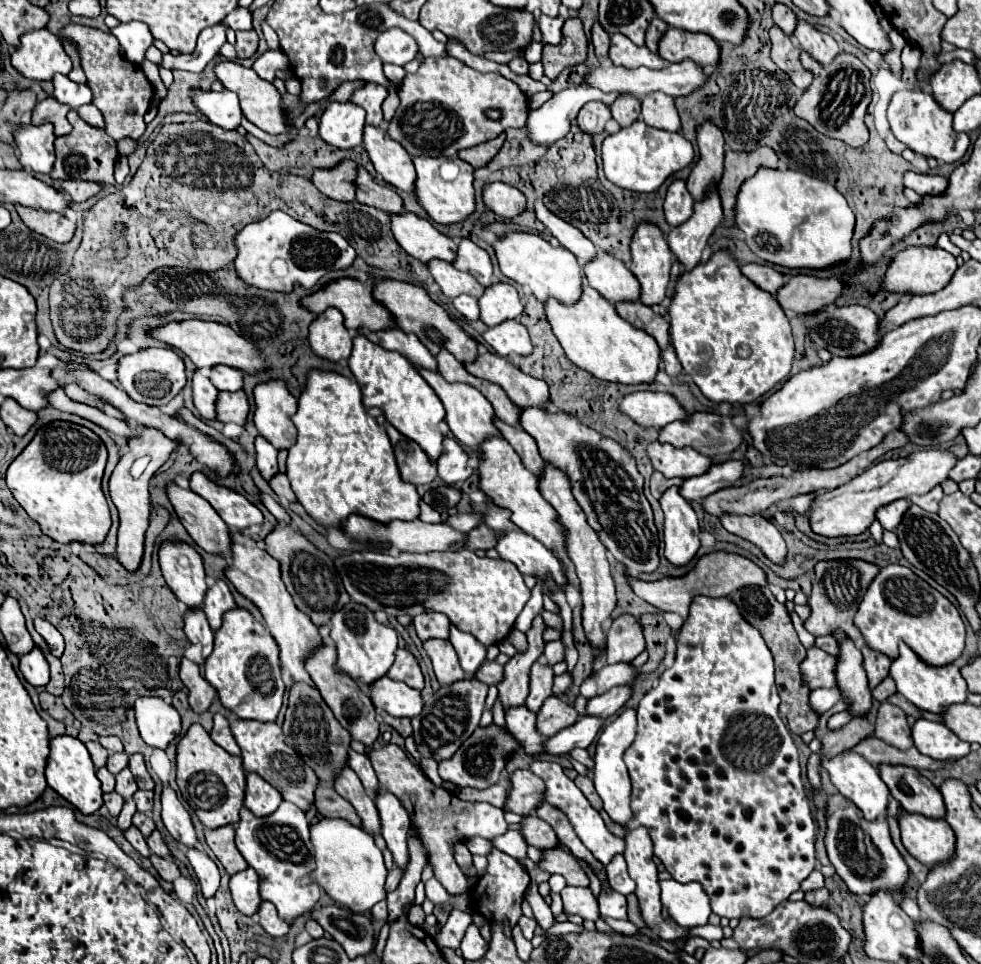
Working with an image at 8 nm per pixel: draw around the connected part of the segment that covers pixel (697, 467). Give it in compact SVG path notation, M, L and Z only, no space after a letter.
M653 442L649 446L649 458L655 470L665 478L689 478L701 476L711 468L711 458L703 456L691 448L673 448Z

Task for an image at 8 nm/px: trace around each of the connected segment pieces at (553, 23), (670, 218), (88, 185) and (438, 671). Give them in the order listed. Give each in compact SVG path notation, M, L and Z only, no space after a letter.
M541 16L539 18L539 30L541 30L541 44L559 44L561 42L561 26L563 26L563 18L549 18L549 16Z
M675 180L669 186L663 208L665 208L665 220L669 222L669 226L681 226L683 222L687 222L691 218L693 198L687 194L683 180Z
M65 180L61 186L73 202L85 202L87 198L95 196L101 190L101 186L97 186L95 182L69 182L69 180Z
M429 640L423 646L433 662L433 670L435 670L435 676L441 686L449 686L449 684L465 678L465 672L461 670L461 666L457 662L453 644L441 642L441 640Z

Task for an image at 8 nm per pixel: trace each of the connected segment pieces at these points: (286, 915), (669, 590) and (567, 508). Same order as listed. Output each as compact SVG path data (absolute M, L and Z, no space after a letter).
M281 802L281 806L269 818L257 818L253 812L243 808L241 810L241 820L239 820L237 830L235 830L235 844L237 844L237 850L241 852L241 856L247 860L247 864L259 874L259 896L261 896L261 900L269 900L269 902L261 902L261 906L259 906L259 912L257 912L259 924L273 938L287 936L289 934L289 924L285 920L295 920L295 918L311 912L315 908L315 904L319 900L319 892L321 892L321 888L317 884L307 884L307 886L299 884L299 880L303 876L309 876L315 870L313 844L309 840L309 824L307 824L305 814L301 810L297 810L297 806L293 806L289 802Z
M715 552L715 554L707 554L707 556L699 558L697 566L683 578L661 578L657 582L641 582L641 580L631 578L631 588L639 598L643 598L645 602L649 602L651 606L655 606L663 612L675 612L683 618L687 618L691 600L695 596L723 598L743 586L767 586L765 572L751 560L737 556L737 554L725 554L725 552Z
M545 464L541 476L539 476L539 492L543 494L543 498L555 508L557 512L557 520L565 530L565 550L567 556L571 558L571 562L575 564L577 576L581 580L581 594L583 594L583 628L585 634L589 638L589 642L593 644L593 648L603 652L605 646L605 634L603 634L603 626L605 620L609 620L615 604L617 604L617 596L615 596L615 582L609 574L609 562L607 562L607 550L605 546L601 546L601 540L597 538L597 532L587 524L585 512L581 510L581 506L577 504L577 500L571 494L571 482L569 478L557 470L553 464Z

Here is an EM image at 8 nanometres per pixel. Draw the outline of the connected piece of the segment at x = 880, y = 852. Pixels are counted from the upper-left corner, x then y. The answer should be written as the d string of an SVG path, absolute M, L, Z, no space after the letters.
M841 794L829 796L825 812L825 848L831 864L837 868L837 874L847 884L847 888L853 894L873 894L877 890L903 892L903 886L909 880L909 868L891 840L887 818L877 818L873 822L865 820L861 810Z

